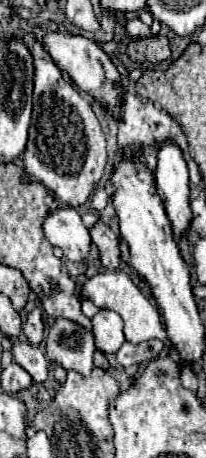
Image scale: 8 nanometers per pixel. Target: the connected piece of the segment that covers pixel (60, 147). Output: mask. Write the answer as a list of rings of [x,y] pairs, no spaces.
[[[35,59],[33,67],[33,117],[23,153],[25,175],[29,181],[45,185],[63,205],[81,207],[103,175],[107,161],[105,135],[91,105],[79,97],[77,89],[63,77],[53,61]]]

